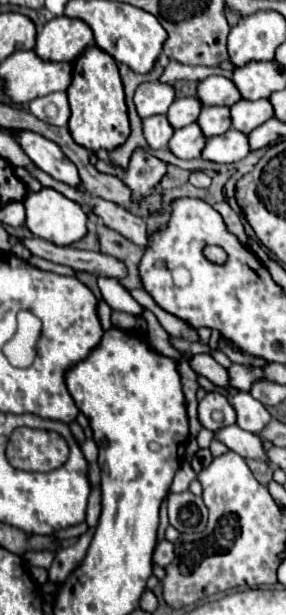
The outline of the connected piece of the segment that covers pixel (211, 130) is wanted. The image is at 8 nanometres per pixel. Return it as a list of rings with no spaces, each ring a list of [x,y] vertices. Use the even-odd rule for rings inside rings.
[[[210,106],[202,108],[198,116],[198,126],[204,134],[204,138],[214,138],[224,134],[230,128],[230,118],[228,118],[228,108],[226,106]]]

